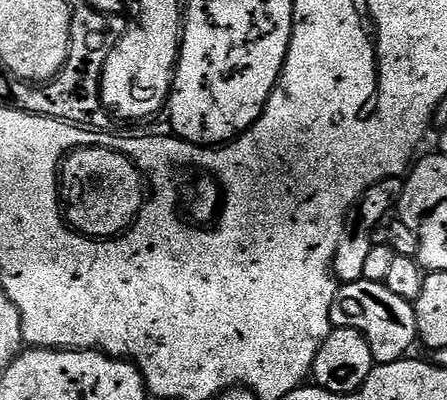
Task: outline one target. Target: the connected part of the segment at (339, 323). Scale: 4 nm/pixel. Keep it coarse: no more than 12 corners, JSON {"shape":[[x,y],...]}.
{"shape":[[381,281],[340,284],[336,329],[361,331],[376,365],[419,341],[414,304]]}

